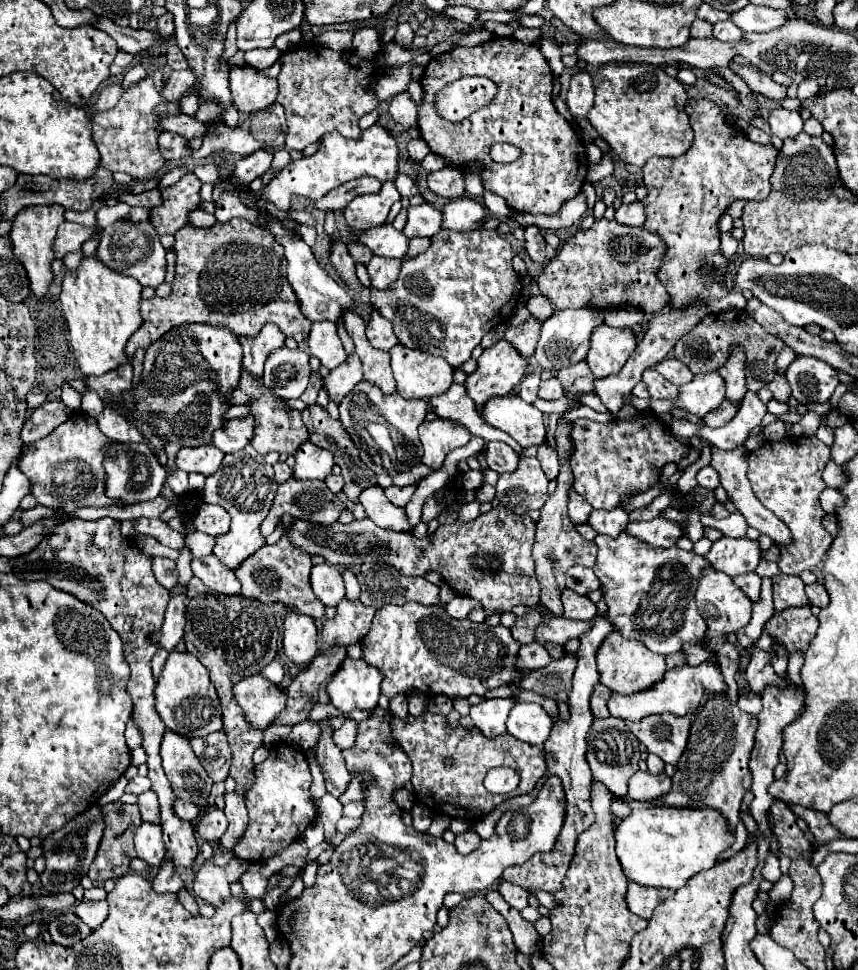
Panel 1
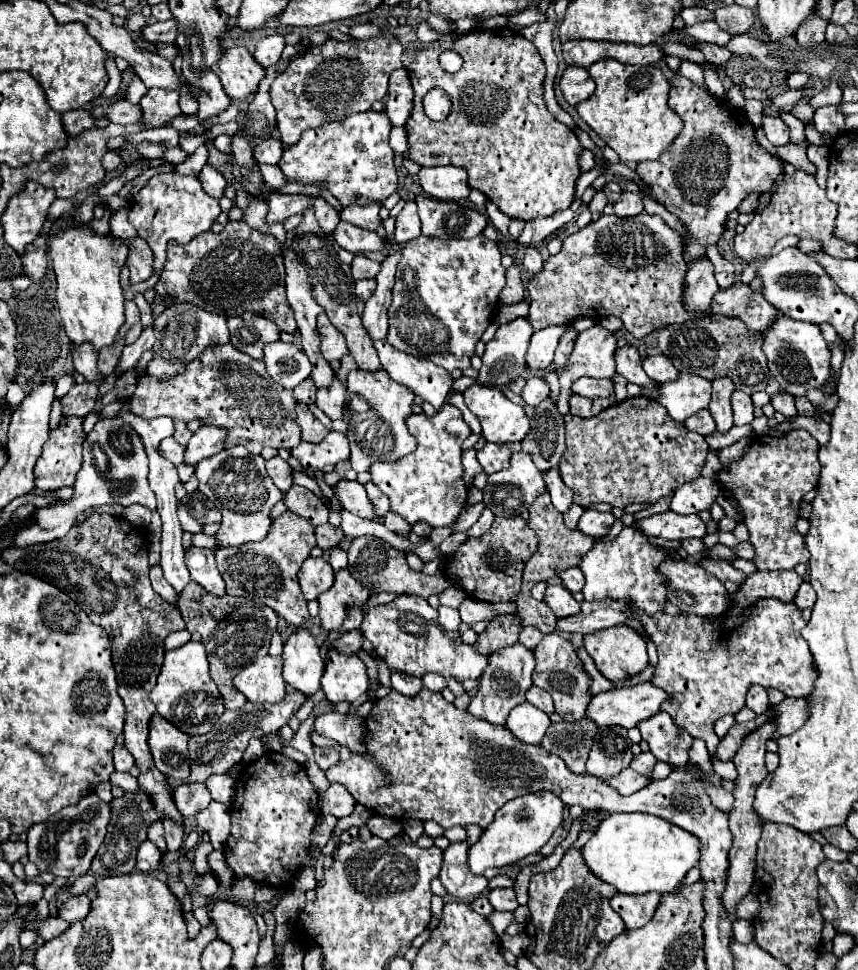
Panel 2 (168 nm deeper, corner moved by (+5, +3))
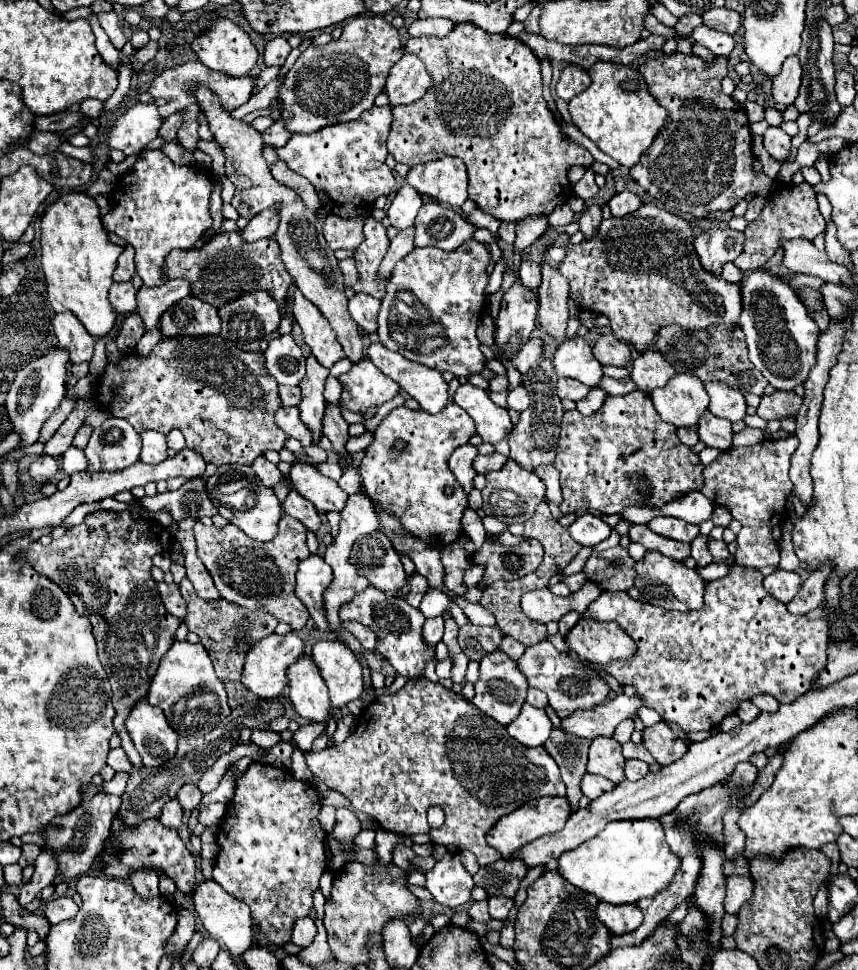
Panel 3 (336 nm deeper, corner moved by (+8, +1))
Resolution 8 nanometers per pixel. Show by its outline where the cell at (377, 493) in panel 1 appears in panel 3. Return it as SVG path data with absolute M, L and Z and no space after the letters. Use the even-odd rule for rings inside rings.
M294 462L288 480L298 494L302 494L306 500L314 504L318 514L324 514L328 510L340 512L346 504L348 494L330 478L322 476L312 464L306 462Z

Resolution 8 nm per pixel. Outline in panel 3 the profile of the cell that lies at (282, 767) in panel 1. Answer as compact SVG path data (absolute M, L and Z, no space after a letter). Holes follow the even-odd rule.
M254 762L242 776L238 776L234 798L228 802L226 818L220 824L220 832L216 836L216 844L220 846L220 850L212 872L214 882L218 882L222 888L226 888L228 894L250 906L252 926L258 926L260 934L276 946L284 946L290 942L292 928L298 918L310 916L312 896L318 890L320 876L328 870L328 834L318 822L320 806L322 804L318 800L318 792L312 784L296 780L288 770L278 770L274 766L262 766Z

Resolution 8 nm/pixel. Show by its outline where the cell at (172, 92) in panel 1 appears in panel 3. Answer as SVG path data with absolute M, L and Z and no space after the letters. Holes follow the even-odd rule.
M136 104L112 124L108 144L110 148L122 150L126 156L138 154L158 136L160 126L162 118L154 104Z

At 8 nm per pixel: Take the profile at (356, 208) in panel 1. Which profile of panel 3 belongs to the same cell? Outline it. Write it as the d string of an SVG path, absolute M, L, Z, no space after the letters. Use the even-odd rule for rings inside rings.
M368 218L366 224L364 224L364 242L360 244L360 248L352 256L356 260L356 268L358 268L358 274L360 274L358 284L354 286L356 292L366 292L366 294L370 294L370 296L374 296L378 300L384 298L384 294L386 294L386 282L390 278L386 278L386 280L380 278L380 262L382 262L382 258L384 258L384 254L388 250L388 244L390 244L390 240L386 236L384 224L378 222L378 220L374 220L374 218Z

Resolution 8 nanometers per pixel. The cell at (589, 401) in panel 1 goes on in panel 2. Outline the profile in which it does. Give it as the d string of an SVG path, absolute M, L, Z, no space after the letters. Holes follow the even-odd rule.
M533 376L533 378L527 380L521 396L523 396L523 400L525 400L529 406L539 406L539 404L549 396L549 392L551 392L549 384L547 384L543 378Z

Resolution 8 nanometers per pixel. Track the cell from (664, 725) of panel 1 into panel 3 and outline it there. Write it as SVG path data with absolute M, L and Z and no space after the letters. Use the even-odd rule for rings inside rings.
M658 722L650 728L646 728L644 738L646 738L648 752L654 756L654 760L660 766L668 766L668 764L680 760L684 756L684 752L688 750L686 742L682 738L678 738L664 722Z

